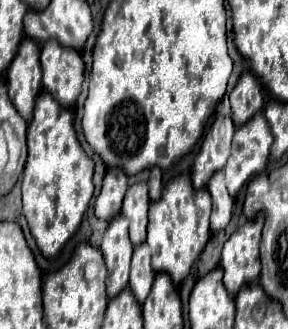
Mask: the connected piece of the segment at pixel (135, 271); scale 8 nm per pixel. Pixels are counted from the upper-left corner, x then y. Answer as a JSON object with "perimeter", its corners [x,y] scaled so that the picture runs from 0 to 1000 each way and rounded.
{"perimeter":[[[486,742],[465,754],[458,827],[451,827],[451,881],[465,888],[486,924],[500,924],[500,906],[528,875],[528,845],[542,845],[542,827],[521,809],[521,760],[507,742]]]}

